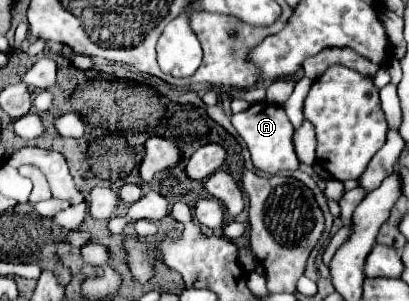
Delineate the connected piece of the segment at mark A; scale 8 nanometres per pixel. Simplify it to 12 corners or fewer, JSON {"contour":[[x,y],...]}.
{"contour":[[281,106],[233,116],[253,164],[297,170],[293,126]]}

